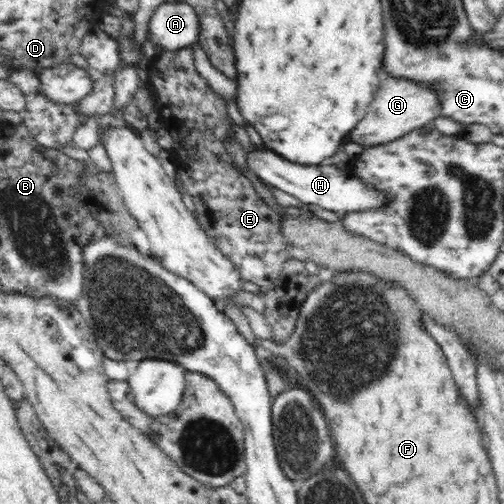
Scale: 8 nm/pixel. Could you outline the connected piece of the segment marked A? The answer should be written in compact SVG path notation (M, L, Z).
M185 1L164 2L156 8L148 25L148 39L163 51L175 51L196 45L200 21Z

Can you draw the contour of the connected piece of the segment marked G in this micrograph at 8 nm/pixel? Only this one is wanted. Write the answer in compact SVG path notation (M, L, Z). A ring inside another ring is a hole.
M383 76L369 106L369 111L354 128L349 130L348 137L350 141L365 147L386 144L406 136L410 131L433 123L440 116L442 116L441 104L431 84Z

